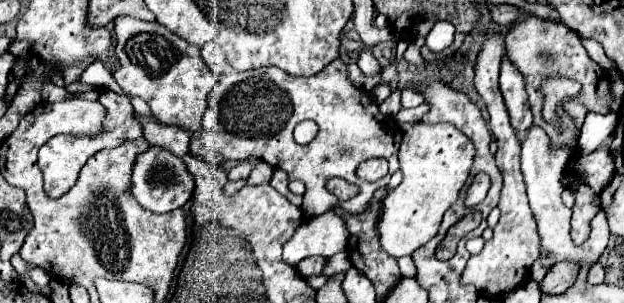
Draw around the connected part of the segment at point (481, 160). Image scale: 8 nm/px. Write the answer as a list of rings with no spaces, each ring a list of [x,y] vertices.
[[[442,82],[422,84],[422,86],[420,86],[420,90],[422,90],[422,94],[424,94],[426,102],[430,104],[430,110],[428,110],[428,114],[424,114],[422,122],[428,122],[428,124],[452,122],[458,130],[462,130],[468,138],[472,138],[472,142],[474,142],[474,146],[476,146],[476,158],[474,158],[472,172],[486,172],[486,174],[490,176],[490,180],[492,180],[492,186],[490,186],[490,192],[488,192],[486,200],[484,200],[484,202],[480,202],[480,204],[474,208],[474,210],[480,210],[480,212],[482,212],[482,220],[486,220],[486,218],[488,218],[488,214],[490,214],[490,210],[498,204],[500,190],[502,190],[502,174],[500,174],[500,170],[498,170],[498,166],[496,166],[496,160],[494,160],[494,156],[492,156],[492,152],[490,152],[490,148],[488,148],[488,146],[490,146],[492,136],[490,136],[490,132],[488,132],[488,126],[486,126],[486,122],[484,122],[484,118],[482,118],[480,110],[478,110],[478,108],[476,108],[470,100],[468,100],[468,96],[466,96],[466,94],[452,90],[448,84],[442,84]]]

